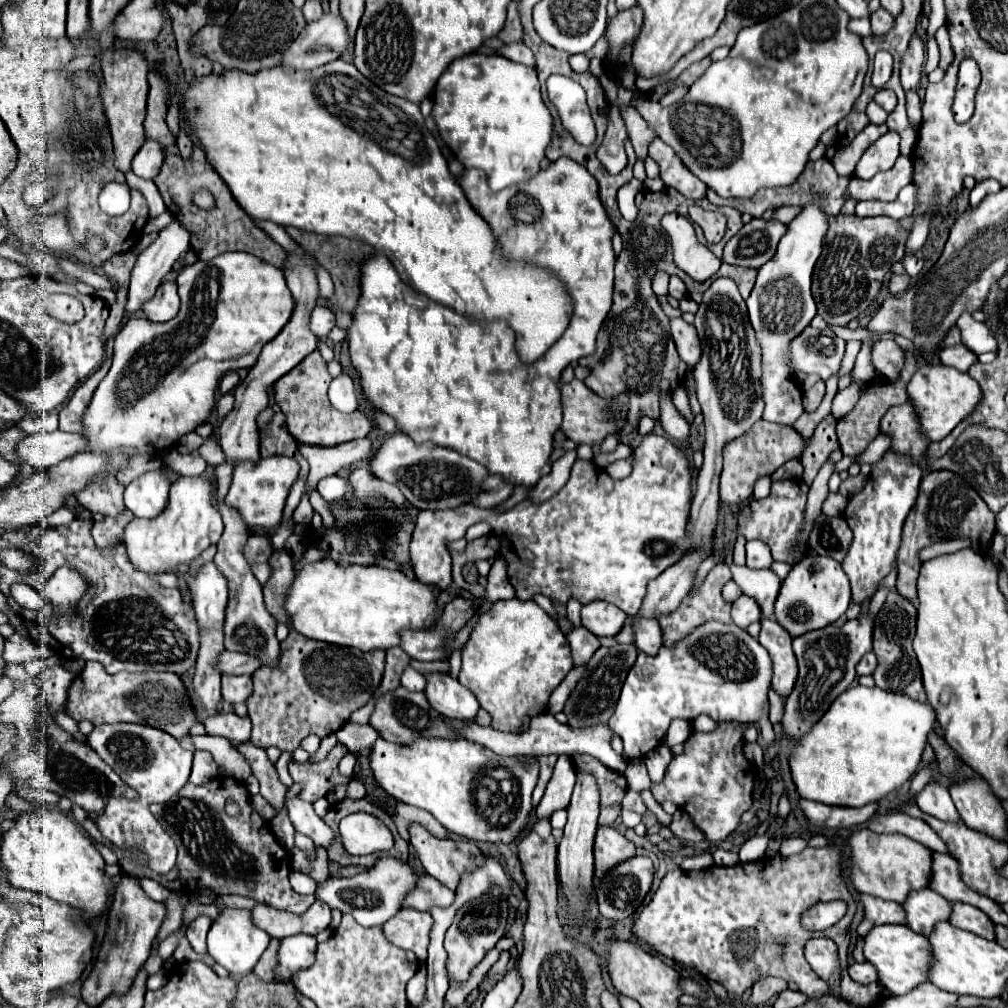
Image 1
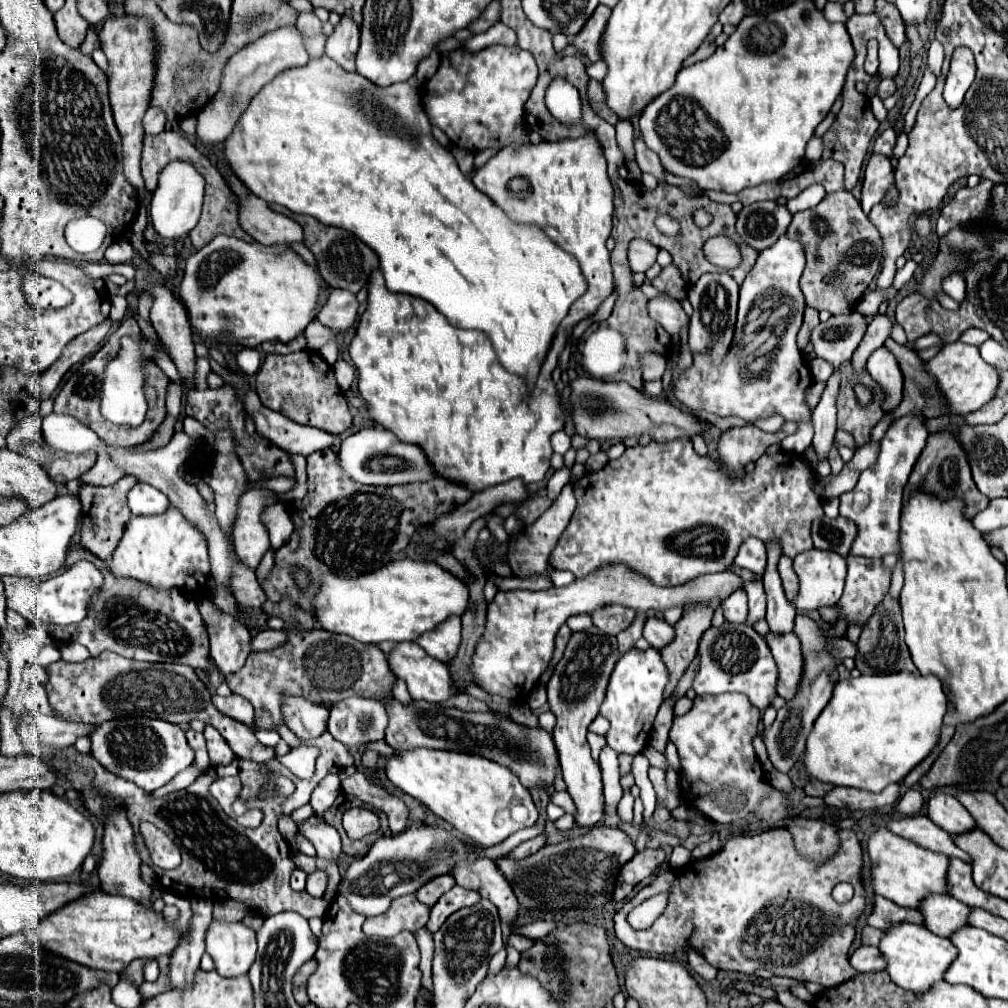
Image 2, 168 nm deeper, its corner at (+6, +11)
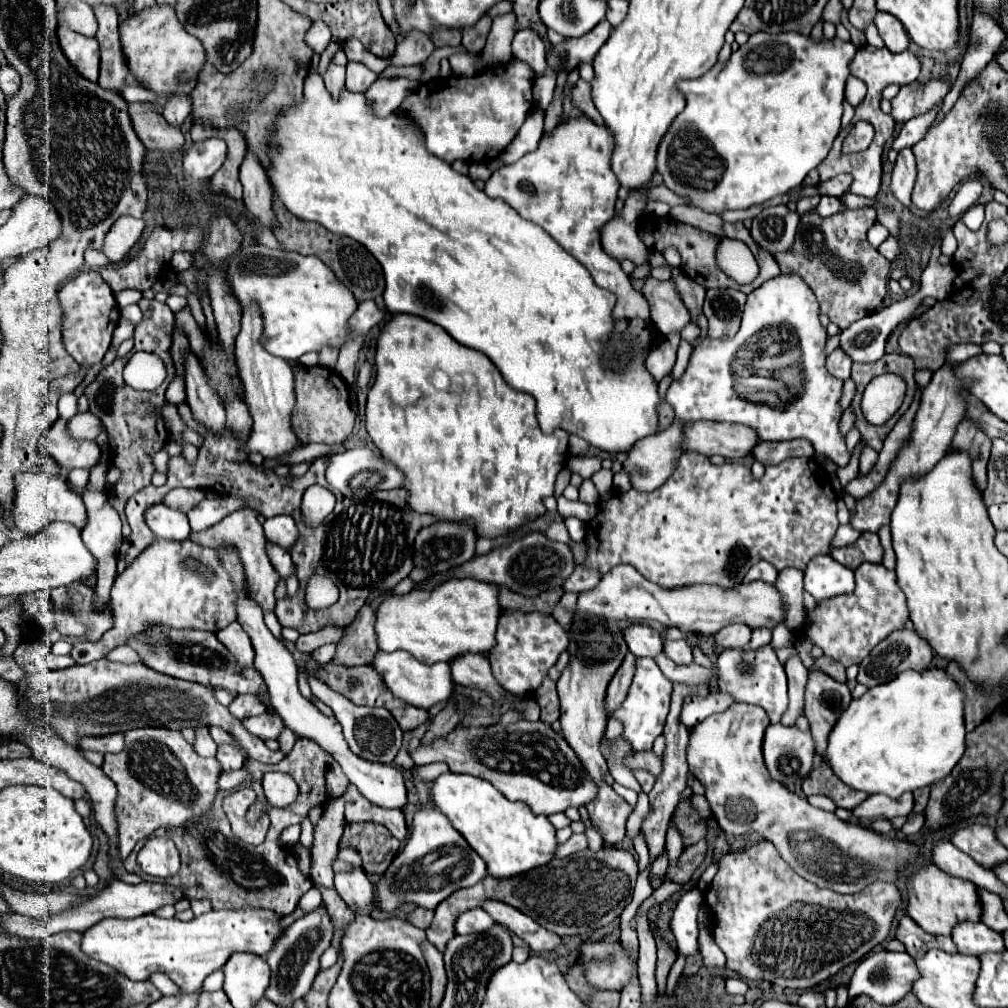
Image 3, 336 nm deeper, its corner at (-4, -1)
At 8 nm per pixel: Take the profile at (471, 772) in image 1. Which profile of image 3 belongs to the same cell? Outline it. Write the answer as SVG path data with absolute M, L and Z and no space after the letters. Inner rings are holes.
M447 771L431 783L429 799L483 857L489 875L497 879L529 871L553 859L557 841L555 827L549 819L545 815L535 815L523 801L509 801L485 779Z

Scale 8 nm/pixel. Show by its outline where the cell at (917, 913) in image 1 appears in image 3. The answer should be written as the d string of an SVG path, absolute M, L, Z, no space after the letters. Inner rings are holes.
M961 921L953 927L951 931L953 943L959 953L963 955L981 955L987 951L1003 951L1003 937L989 929L987 925L971 923L971 921Z

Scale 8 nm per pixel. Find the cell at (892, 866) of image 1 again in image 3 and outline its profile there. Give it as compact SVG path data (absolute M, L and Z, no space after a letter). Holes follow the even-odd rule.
M921 865L907 881L907 915L927 933L951 935L951 927L957 921L979 921L979 897L975 895L975 885L965 879L951 877L935 865Z

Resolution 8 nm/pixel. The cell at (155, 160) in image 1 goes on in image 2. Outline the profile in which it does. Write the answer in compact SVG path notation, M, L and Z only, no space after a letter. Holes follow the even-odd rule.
M149 107L143 119L143 127L145 127L145 133L151 133L151 135L161 133L165 129L165 113L157 111L157 107Z

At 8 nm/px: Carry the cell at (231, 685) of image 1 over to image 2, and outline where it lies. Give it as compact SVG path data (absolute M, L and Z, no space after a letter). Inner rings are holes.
M197 599L197 601L205 623L213 627L213 635L209 637L213 661L217 663L223 675L235 673L237 669L241 669L241 665L249 655L249 639L251 639L249 629L243 623L237 623L233 615L227 613L213 615L215 605L211 599L203 599L203 601Z

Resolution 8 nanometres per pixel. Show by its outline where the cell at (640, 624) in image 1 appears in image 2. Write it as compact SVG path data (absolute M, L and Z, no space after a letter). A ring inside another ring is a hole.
M651 617L651 619L645 621L643 637L649 641L651 647L661 649L661 647L667 647L673 641L673 627L665 621L659 621L659 619Z

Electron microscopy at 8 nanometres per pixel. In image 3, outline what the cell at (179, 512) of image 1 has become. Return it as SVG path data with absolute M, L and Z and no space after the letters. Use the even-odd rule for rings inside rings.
M155 539L151 547L147 547L141 555L137 555L131 565L123 573L115 577L111 589L111 609L115 615L115 625L109 629L99 643L75 643L71 657L77 663L91 663L95 659L105 657L117 645L123 645L131 635L141 633L149 625L169 625L179 629L205 629L217 633L237 619L235 615L235 595L231 591L231 581L227 579L227 571L219 567L219 559L215 559L213 549L205 549L191 539L169 541ZM193 559L203 567L213 571L211 579L205 579L201 573L191 571L187 561Z

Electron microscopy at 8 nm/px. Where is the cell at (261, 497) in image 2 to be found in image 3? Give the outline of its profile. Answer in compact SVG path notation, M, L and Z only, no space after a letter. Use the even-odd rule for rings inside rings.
M249 507L245 509L237 509L233 513L229 513L227 517L223 517L215 527L211 527L211 531L207 531L207 535L195 535L191 533L191 539L195 539L199 545L203 547L215 547L215 543L219 543L219 539L223 539L225 543L235 545L235 549L239 551L239 557L243 559L243 567L247 571L247 583L251 585L251 595L253 599L263 607L263 609L271 609L275 607L275 587L279 583L279 573L273 569L269 555L267 555L267 539L263 535L263 527L257 519L257 513Z

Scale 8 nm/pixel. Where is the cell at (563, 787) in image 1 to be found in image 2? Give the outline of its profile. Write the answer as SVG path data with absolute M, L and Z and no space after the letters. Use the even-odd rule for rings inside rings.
M555 791L555 793L553 793L553 797L551 797L551 801L553 801L555 805L561 805L561 807L565 809L565 813L571 813L571 815L575 815L573 799L571 799L571 795L569 795L567 791Z

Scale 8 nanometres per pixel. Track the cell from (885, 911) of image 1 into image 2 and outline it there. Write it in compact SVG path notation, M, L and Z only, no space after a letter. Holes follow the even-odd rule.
M875 895L875 909L867 917L867 923L871 927L881 929L881 931L889 929L895 923L915 923L915 925L921 925L921 911L899 907L893 901L889 901L889 899L881 897L881 895Z

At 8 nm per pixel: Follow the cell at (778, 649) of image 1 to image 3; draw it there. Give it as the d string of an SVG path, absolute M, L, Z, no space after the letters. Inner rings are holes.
M809 669L803 715L809 719L819 755L823 755L823 747L827 747L827 735L835 725L837 717L847 709L849 701L851 691L845 683L831 679L819 669Z

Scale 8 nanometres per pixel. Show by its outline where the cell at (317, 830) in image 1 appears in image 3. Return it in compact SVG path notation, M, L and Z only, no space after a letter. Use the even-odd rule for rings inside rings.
M357 865L351 871L335 875L335 889L351 911L369 913L373 909L373 885L369 883L365 871Z

